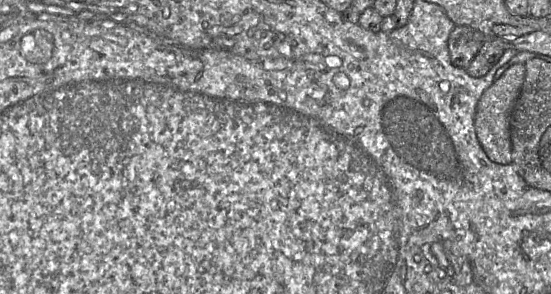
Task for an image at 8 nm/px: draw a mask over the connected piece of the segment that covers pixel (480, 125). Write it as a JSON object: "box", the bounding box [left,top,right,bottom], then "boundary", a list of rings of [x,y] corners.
{"box":[475,63,525,165],"boundary":[[[522,63],[510,65],[504,73],[489,86],[478,101],[475,114],[475,131],[479,143],[488,158],[501,165],[511,164],[512,150],[510,119],[525,80],[525,66]]]}

